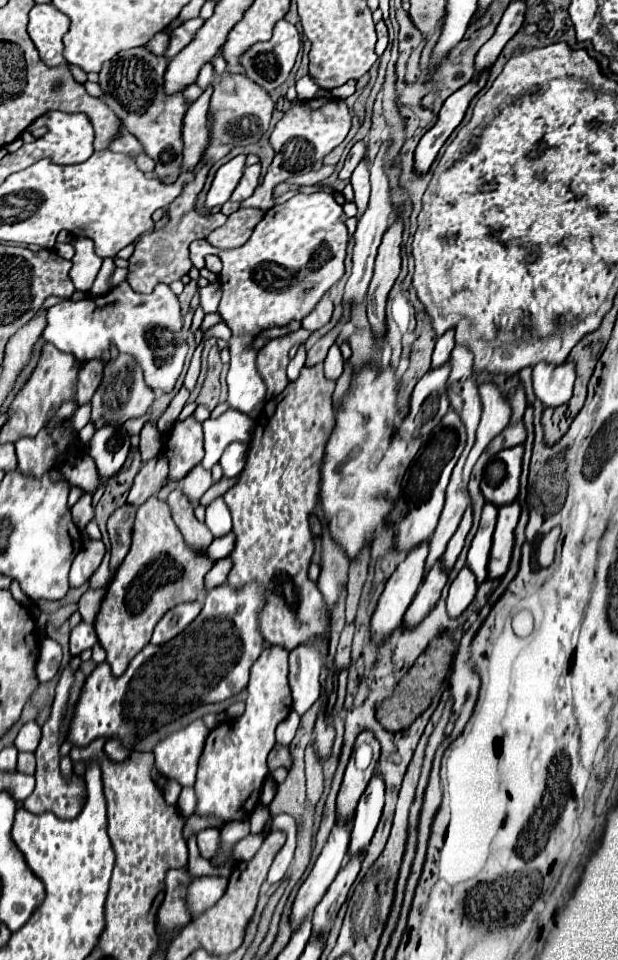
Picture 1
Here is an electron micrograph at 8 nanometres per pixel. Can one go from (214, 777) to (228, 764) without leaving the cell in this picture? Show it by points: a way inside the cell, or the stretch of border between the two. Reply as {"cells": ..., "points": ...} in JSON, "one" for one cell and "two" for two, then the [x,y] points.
{"cells":"one","points":[[221,771]]}

